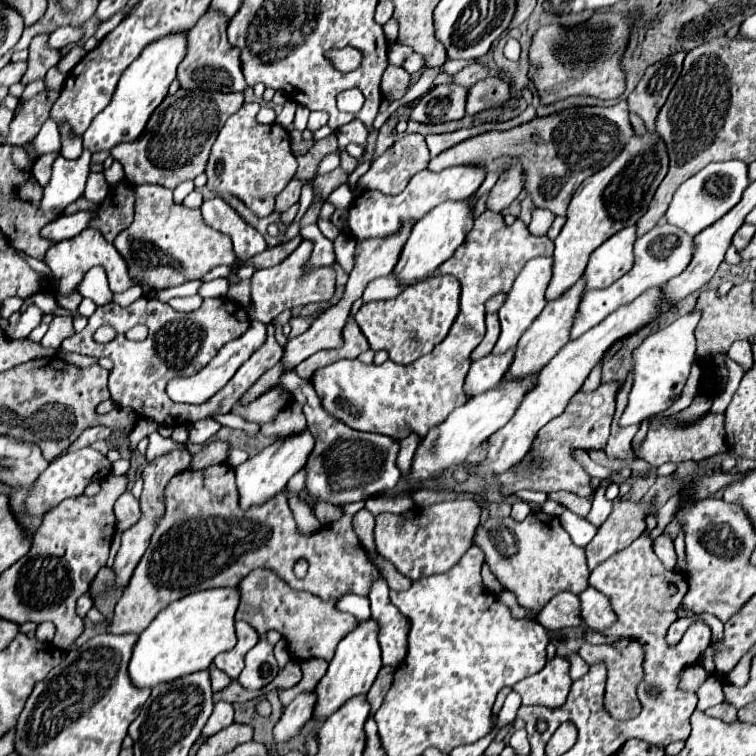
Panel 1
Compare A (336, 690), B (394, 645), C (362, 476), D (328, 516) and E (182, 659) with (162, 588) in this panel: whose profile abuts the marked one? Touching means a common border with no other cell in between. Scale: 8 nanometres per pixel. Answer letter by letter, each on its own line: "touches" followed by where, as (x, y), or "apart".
A: apart
B: touches (370, 585)
C: touches (352, 501)
D: touches (336, 518)
E: touches (183, 597)

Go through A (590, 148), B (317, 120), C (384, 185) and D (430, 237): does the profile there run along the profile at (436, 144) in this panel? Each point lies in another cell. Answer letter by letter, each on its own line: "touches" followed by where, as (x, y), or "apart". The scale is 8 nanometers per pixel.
A: touches (468, 138)
B: apart
C: touches (427, 147)
D: apart

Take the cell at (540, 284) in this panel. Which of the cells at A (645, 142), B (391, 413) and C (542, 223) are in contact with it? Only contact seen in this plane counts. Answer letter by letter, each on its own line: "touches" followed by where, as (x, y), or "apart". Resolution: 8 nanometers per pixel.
A: touches (550, 278)
B: touches (524, 265)
C: apart

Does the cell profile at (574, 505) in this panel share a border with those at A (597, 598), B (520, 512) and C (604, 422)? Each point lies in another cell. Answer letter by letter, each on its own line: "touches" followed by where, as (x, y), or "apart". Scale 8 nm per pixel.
A: apart
B: apart
C: touches (572, 493)

